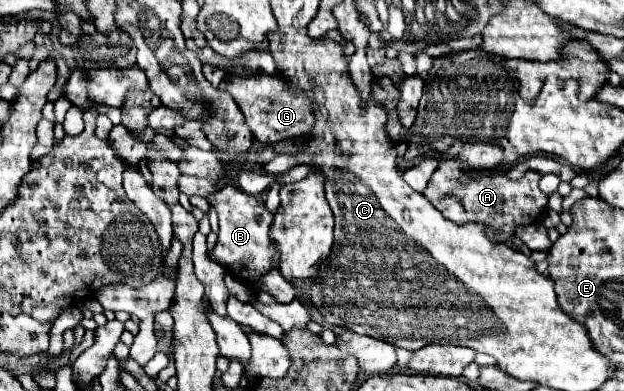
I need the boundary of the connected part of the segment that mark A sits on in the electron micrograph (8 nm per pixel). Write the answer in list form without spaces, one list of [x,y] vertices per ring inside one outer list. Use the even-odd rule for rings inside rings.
[[[443,164],[445,168],[437,168],[435,174],[431,176],[425,196],[427,200],[451,222],[455,224],[465,224],[465,222],[477,222],[489,226],[489,236],[497,242],[509,240],[513,234],[515,226],[523,224],[533,224],[537,222],[549,202],[549,196],[541,192],[539,180],[541,174],[535,170],[529,170],[521,180],[509,180],[503,174],[481,174],[477,178],[469,178],[463,182],[461,178],[453,178],[451,164]],[[519,188],[519,190],[517,190]]]

